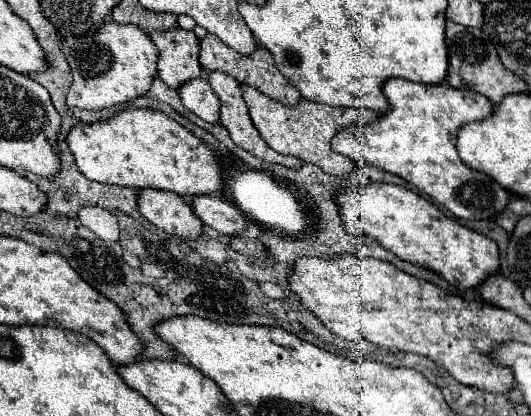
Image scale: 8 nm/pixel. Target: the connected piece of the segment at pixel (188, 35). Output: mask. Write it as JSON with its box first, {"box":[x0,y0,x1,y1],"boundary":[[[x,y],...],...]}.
{"box":[150,28,202,88],"boundary":[[[174,28],[168,32],[150,32],[150,40],[158,48],[158,78],[170,88],[178,88],[186,80],[202,74],[198,62],[198,38],[190,30]]]}

